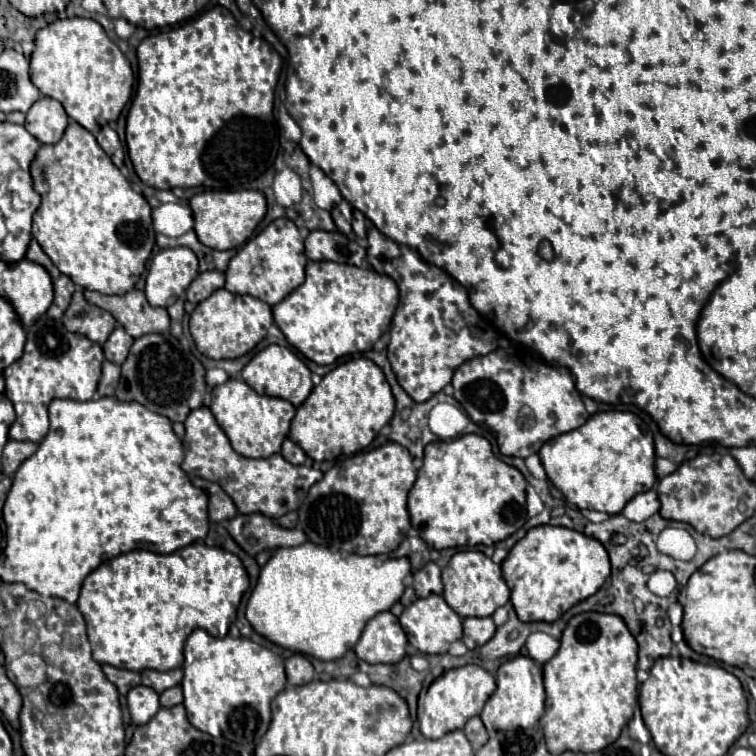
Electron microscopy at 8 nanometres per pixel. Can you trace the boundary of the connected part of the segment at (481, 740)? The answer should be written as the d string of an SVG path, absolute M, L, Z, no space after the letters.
M472 717L466 727L464 727L464 733L468 737L468 741L472 743L472 749L478 751L486 741L488 741L488 733L486 733L486 727L482 725L482 719L480 717Z

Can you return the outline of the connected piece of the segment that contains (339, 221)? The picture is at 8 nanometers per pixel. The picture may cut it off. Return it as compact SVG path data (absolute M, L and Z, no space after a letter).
M342 203L342 205L338 205L338 209L334 209L332 211L332 217L334 217L334 223L336 223L336 227L342 231L342 233L346 233L346 235L350 235L352 233L352 225L350 225L350 205L346 205L346 203Z

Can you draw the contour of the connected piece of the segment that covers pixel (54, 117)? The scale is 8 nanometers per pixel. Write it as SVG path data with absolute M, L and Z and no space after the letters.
M52 97L38 99L26 113L24 127L40 143L58 143L68 125L68 115L60 101Z

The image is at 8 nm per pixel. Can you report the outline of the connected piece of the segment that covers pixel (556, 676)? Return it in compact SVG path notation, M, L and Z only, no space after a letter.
M580 613L574 615L560 639L558 653L544 663L544 689L546 689L546 713L540 719L546 745L552 755L572 751L572 753L594 753L602 751L606 745L612 745L622 727L632 719L638 695L636 681L636 661L638 661L638 643L634 635L626 629L626 623L618 615L608 613Z

